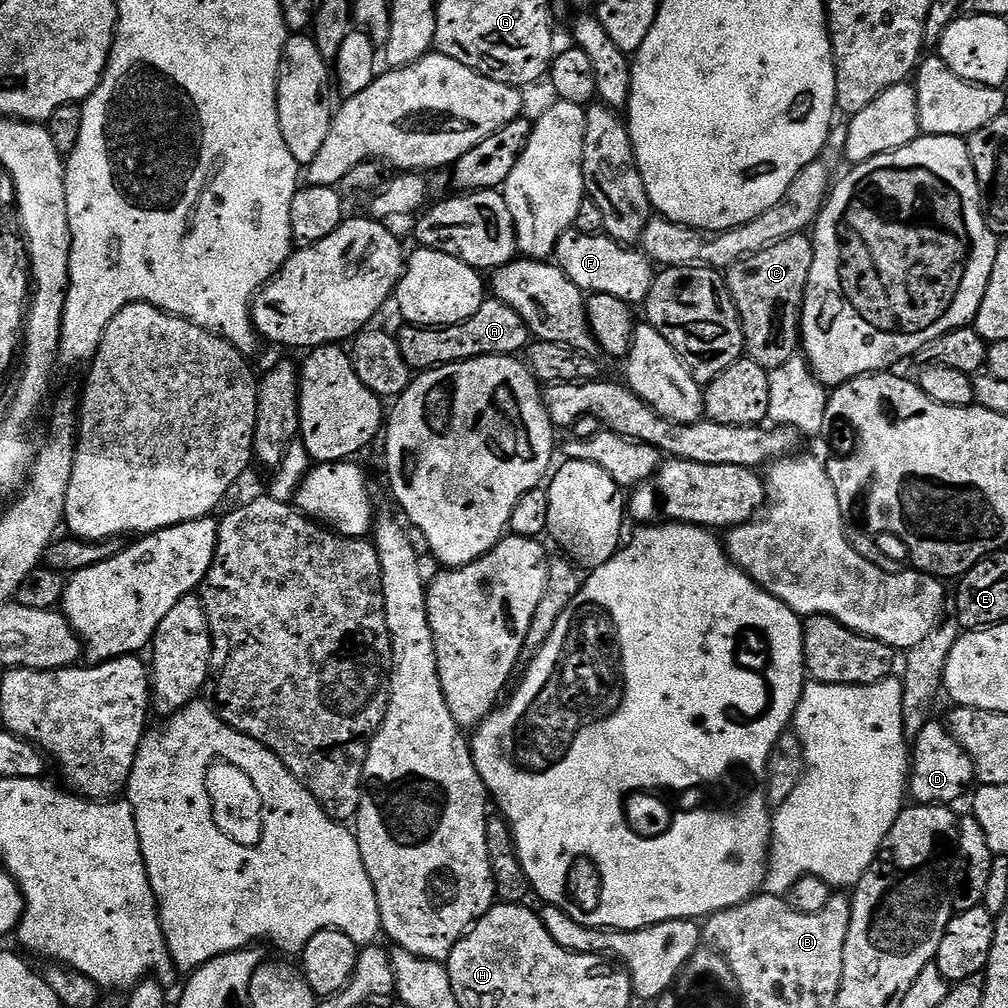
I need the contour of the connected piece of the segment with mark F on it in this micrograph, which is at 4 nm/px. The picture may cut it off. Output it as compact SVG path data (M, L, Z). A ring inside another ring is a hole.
M575 226L569 228L562 238L558 238L554 263L585 294L611 294L613 298L622 298L622 302L633 306L643 305L650 294L654 268L648 257L643 251L622 245L603 234L582 234Z

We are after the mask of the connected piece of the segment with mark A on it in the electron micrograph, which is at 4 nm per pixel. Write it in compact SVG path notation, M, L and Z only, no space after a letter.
M485 299L484 304L466 322L451 324L449 328L401 327L396 341L402 350L402 358L414 370L441 368L447 364L460 364L463 360L473 360L479 356L516 356L523 353L530 343L530 333L526 322L510 310L502 301Z

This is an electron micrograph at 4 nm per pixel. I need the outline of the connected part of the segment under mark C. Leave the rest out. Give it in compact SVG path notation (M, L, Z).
M801 234L799 236L791 236L782 242L778 242L774 246L770 246L770 250L762 250L762 254L754 254L747 256L744 260L738 261L734 266L730 266L726 270L726 283L728 286L728 293L732 295L734 306L740 315L740 325L744 331L744 346L746 349L747 359L758 362L758 366L767 368L769 370L782 366L782 362L790 362L790 358L797 355L798 349L801 347L802 341L800 339L800 311L804 305L804 291L808 285L810 278L810 266L814 262L814 250L812 249L811 239L807 235Z

